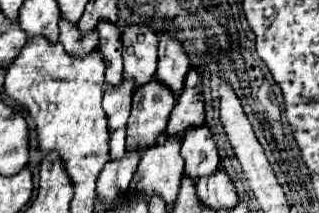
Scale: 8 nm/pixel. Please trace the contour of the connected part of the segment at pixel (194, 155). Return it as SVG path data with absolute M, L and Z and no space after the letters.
M201 125L201 129L185 133L185 137L181 139L181 157L185 159L183 175L193 179L195 183L201 177L211 177L219 169L217 147L205 125Z

